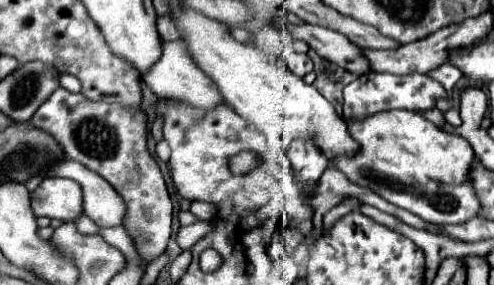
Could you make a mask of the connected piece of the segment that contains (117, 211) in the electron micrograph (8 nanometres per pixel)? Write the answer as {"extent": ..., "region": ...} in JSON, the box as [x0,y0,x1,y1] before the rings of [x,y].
{"extent":[49,159,125,227],"region":[[[65,159],[65,163],[57,163],[57,167],[49,171],[49,175],[69,177],[81,183],[85,195],[85,203],[83,203],[85,215],[91,217],[99,227],[123,225],[125,201],[101,175],[89,171],[87,167],[71,159]]]}

